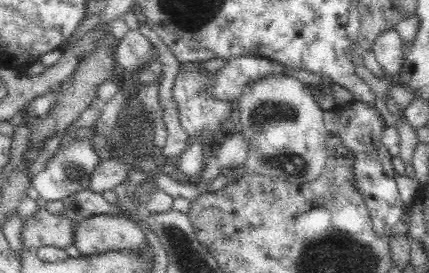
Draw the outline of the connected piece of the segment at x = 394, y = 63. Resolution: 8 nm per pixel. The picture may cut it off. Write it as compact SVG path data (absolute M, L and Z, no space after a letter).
M395 29L384 31L376 37L371 56L377 60L385 76L398 80L401 65L405 60L402 42Z

